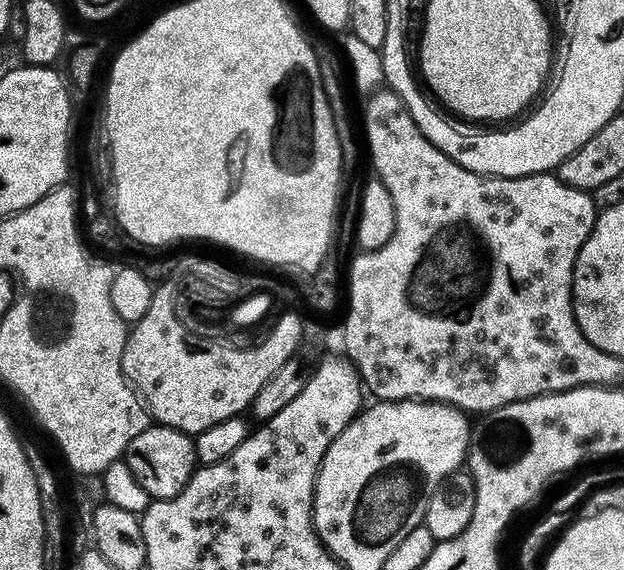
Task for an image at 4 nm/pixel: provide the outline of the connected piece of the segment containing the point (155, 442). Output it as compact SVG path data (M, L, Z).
M152 423L149 424L146 431L142 431L142 435L134 435L134 439L130 439L122 460L130 467L130 472L134 475L134 479L138 479L138 483L142 483L142 487L146 487L149 498L165 501L181 493L186 487L186 483L192 478L192 474L198 468L196 445L192 441L195 440L187 433L171 429L159 423Z

